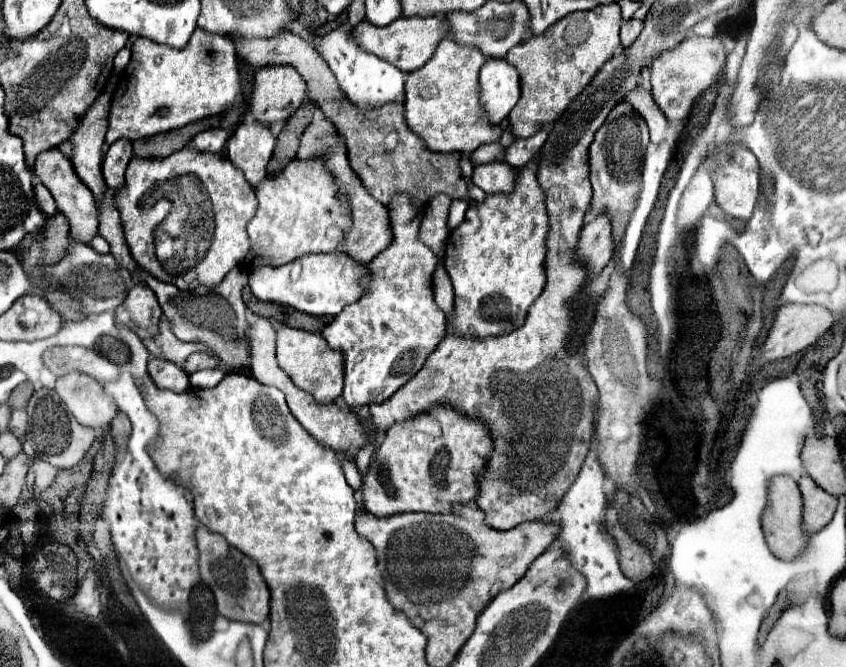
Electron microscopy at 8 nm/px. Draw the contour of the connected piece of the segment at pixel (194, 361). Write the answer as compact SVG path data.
M191 354L187 360L185 360L185 366L183 370L187 374L193 374L197 370L203 370L203 368L215 368L219 366L219 362L211 356L211 354Z

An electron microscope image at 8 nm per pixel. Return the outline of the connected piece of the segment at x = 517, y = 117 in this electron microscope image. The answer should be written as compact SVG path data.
M619 4L597 6L587 12L573 12L543 34L535 34L517 44L505 60L511 62L521 76L521 98L511 110L509 120L515 138L531 138L541 126L555 122L573 98L591 82L597 70L613 56L619 42L621 8Z

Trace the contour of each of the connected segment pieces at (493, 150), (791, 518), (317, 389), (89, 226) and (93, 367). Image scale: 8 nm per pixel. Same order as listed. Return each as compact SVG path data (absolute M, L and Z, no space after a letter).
M499 142L483 144L483 146L479 146L479 150L471 152L471 162L473 162L473 166L479 166L479 164L503 160L503 154L505 154L505 150L503 150L503 146Z
M777 476L769 484L769 502L763 514L763 532L771 552L781 560L793 560L807 546L809 534L803 534L803 498L799 486L789 476Z
M287 326L277 330L277 362L297 388L315 396L319 404L333 404L343 392L343 358L339 350L329 348L325 338L315 332Z
M51 148L51 150L45 150L37 156L33 172L53 194L53 198L57 202L57 208L69 218L73 238L87 244L93 238L93 234L97 232L97 224L99 224L97 222L97 210L95 210L95 198L91 194L91 190L75 174L75 168L71 166L71 160L67 156L63 156L59 148Z
M65 346L65 348L51 348L45 352L43 362L49 370L57 376L67 374L69 370L79 370L83 374L91 374L97 382L111 382L119 376L119 366L97 354L89 348Z

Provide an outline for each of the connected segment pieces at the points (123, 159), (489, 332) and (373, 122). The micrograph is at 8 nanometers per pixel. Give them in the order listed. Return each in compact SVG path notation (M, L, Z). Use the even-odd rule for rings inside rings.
M117 140L115 144L109 146L109 152L105 154L105 162L103 162L103 174L105 174L105 182L111 188L123 188L125 184L125 168L131 160L131 142L127 140Z
M539 156L527 162L517 172L515 188L509 194L487 194L483 202L473 204L465 220L451 232L445 254L445 268L455 288L455 310L449 316L449 328L465 338L501 336L523 326L529 306L539 298L545 288L545 256L549 216L545 210L545 192L537 182Z
M281 32L277 38L233 38L237 52L249 60L253 66L267 66L267 64L289 64L295 66L297 72L303 76L309 88L311 100L319 104L323 114L335 124L337 132L345 138L349 148L349 164L363 180L365 188L385 206L389 206L391 198L397 192L411 194L413 200L429 202L437 194L445 192L451 198L467 198L469 186L459 168L459 152L443 154L431 152L425 148L423 140L407 128L403 116L403 102L389 102L387 106L379 106L379 110L359 110L351 106L347 98L343 98L343 90L335 82L331 68L319 52L313 48L309 40L303 40L291 32ZM391 132L397 132L397 146L391 150Z

